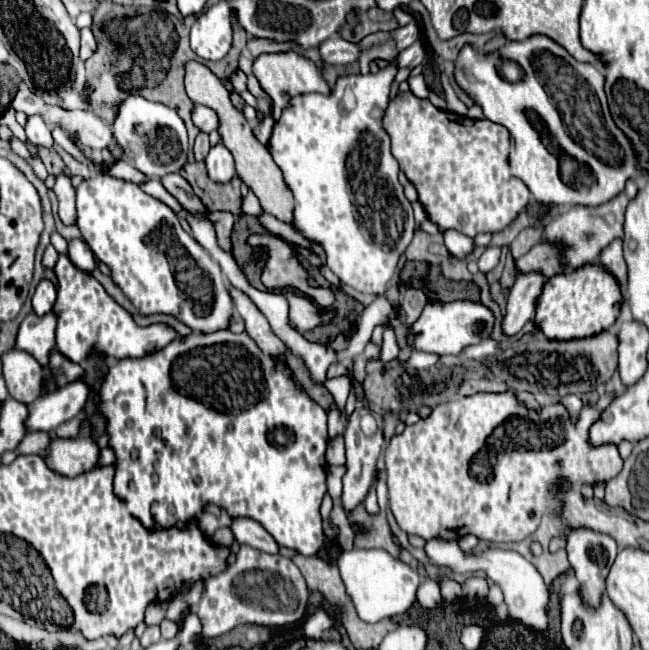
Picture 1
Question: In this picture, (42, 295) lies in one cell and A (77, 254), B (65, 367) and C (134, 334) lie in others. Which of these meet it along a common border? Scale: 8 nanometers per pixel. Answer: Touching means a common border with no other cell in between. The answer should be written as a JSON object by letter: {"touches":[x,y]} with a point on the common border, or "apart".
{"A":"apart","B":"apart","C":{"touches":[56,297]}}

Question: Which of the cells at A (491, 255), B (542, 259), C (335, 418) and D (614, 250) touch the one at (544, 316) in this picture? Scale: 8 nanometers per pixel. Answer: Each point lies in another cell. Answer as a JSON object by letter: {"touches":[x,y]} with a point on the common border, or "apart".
{"A":"apart","B":{"touches":[554,274]},"C":"apart","D":{"touches":[613,276]}}

